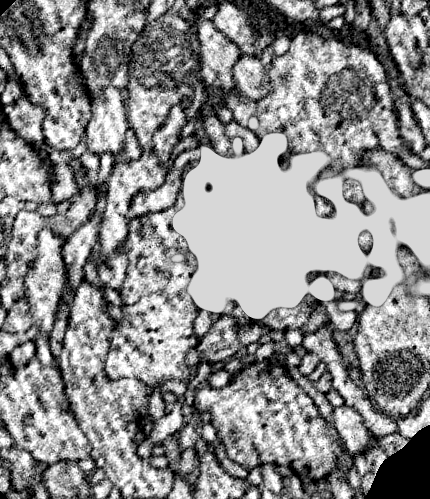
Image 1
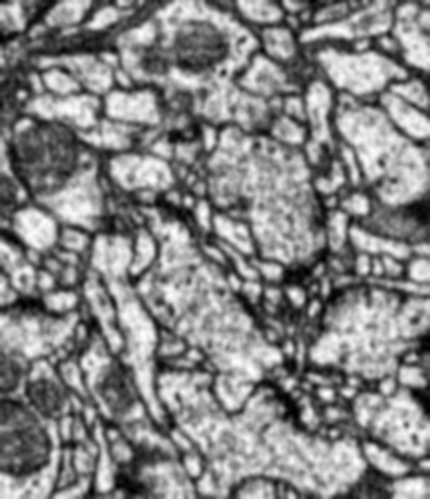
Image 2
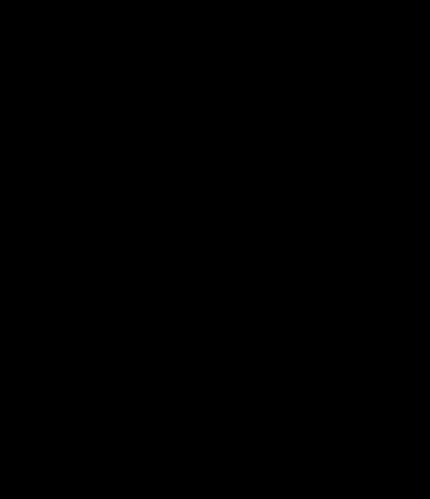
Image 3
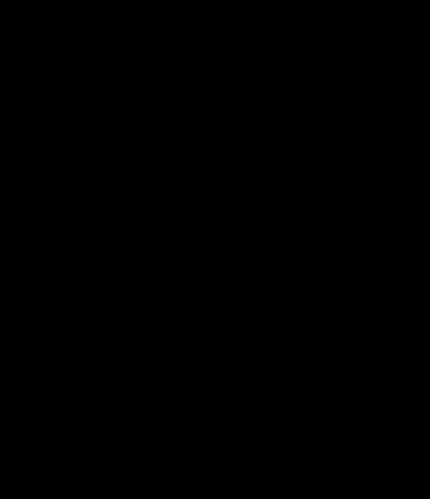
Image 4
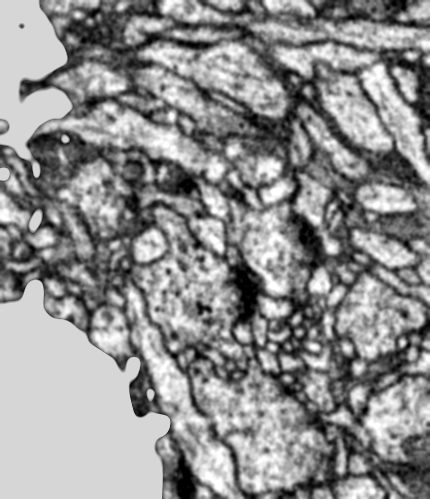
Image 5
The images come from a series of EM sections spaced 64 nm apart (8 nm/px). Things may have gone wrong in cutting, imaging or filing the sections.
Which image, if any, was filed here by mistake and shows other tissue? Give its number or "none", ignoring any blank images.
none

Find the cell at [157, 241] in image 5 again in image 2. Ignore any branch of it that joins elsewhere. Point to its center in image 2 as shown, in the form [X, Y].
[146, 250]

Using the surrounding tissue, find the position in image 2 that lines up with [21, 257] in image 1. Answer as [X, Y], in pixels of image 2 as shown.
[85, 394]

